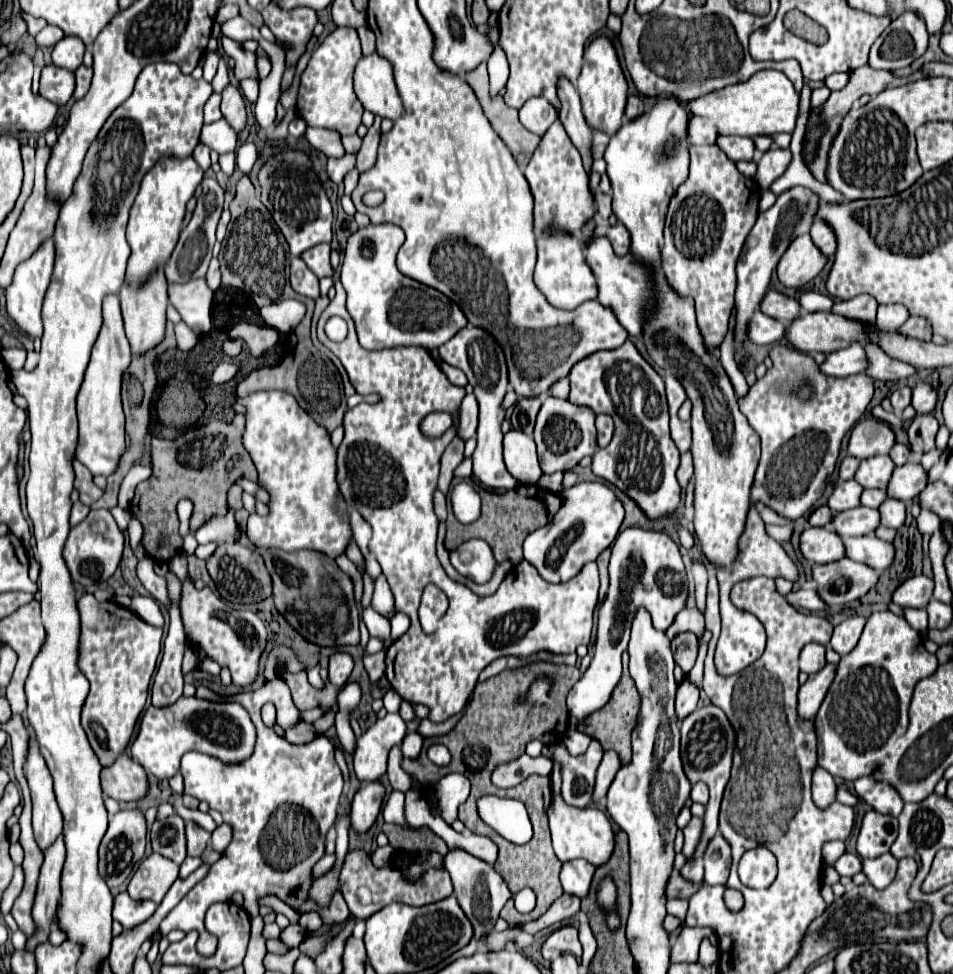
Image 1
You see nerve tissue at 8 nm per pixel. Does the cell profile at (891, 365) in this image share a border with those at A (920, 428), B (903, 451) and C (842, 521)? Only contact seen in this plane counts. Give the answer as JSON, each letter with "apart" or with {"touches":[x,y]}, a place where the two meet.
{"A":"apart","B":"apart","C":"apart"}

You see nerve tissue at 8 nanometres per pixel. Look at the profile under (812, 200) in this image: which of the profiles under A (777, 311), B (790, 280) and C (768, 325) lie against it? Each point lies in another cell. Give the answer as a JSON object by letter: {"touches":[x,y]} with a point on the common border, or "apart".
{"A":{"touches":[763,299]},"B":{"touches":[788,247]},"C":{"touches":[749,324]}}

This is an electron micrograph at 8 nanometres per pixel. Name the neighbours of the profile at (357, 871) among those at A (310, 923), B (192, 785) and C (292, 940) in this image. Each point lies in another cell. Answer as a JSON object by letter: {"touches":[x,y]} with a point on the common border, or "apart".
{"A":"apart","B":{"touches":[344,900]},"C":"apart"}

